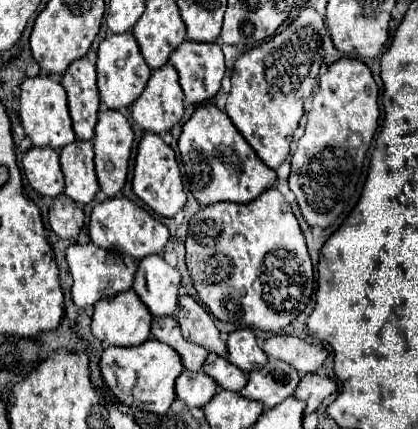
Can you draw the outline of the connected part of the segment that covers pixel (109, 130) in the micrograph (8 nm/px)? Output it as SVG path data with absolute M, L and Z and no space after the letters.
M101 111L95 125L95 171L101 191L115 197L127 179L133 129L119 111Z

